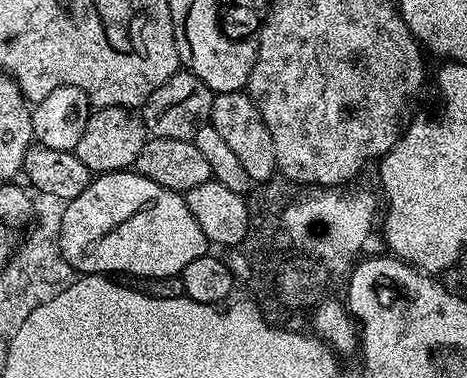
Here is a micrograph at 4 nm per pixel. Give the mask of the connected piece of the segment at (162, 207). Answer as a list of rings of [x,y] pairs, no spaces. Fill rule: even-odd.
[[[135,169],[105,171],[97,174],[92,184],[78,197],[68,200],[60,231],[62,257],[78,273],[103,275],[137,275],[138,277],[170,277],[179,275],[194,257],[209,254],[208,238],[194,221],[194,213],[186,205],[183,194],[171,191],[142,176]]]

